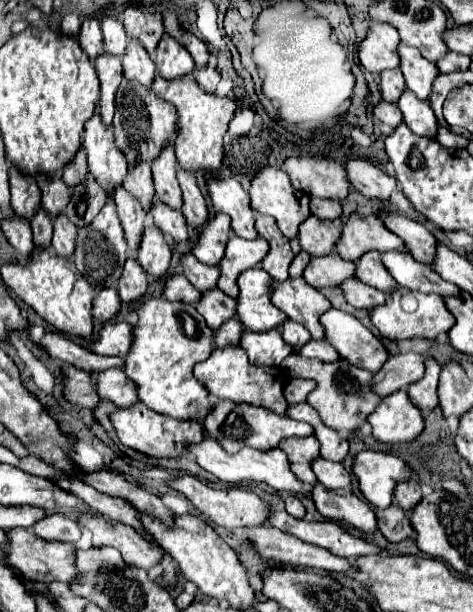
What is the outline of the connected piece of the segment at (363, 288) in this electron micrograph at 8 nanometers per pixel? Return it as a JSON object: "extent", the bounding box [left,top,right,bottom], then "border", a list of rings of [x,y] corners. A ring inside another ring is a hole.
{"extent":[341,279,385,311],"border":[[[351,279],[349,283],[345,283],[345,287],[341,287],[341,291],[345,293],[347,301],[357,309],[371,311],[385,303],[385,293],[361,283],[359,279]]]}

